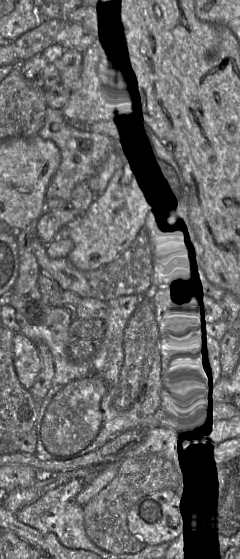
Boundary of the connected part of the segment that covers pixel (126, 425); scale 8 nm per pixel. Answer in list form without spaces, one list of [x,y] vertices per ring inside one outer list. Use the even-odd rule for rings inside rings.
[[[130,295],[108,302],[102,342],[93,357],[81,363],[74,362],[68,354],[70,327],[59,326],[60,323],[52,326],[33,325],[22,315],[17,315],[21,327],[20,333],[35,344],[46,344],[53,355],[55,364],[52,387],[40,404],[35,424],[37,435],[35,456],[39,460],[72,461],[99,449],[109,440],[128,430],[169,428],[169,417],[159,409],[152,415],[141,416],[130,409],[119,411],[113,406],[113,398],[119,389],[120,371],[124,363],[124,331],[143,298]]]

